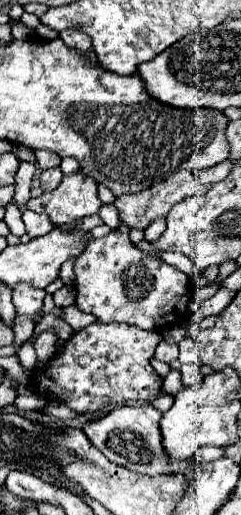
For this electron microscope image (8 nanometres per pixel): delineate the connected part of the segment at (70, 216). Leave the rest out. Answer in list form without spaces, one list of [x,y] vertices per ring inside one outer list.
[[[75,172],[71,176],[63,176],[57,190],[43,192],[39,198],[29,198],[25,204],[17,202],[17,208],[21,212],[45,212],[55,226],[73,226],[77,220],[97,214],[101,200],[97,198],[95,180]]]

